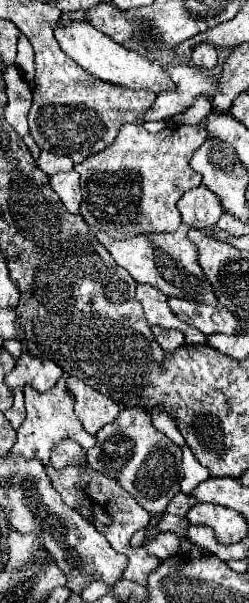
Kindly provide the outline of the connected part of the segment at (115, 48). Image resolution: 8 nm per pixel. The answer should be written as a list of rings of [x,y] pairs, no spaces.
[[[58,18],[56,26],[54,26],[54,36],[56,36],[64,54],[68,54],[78,66],[82,66],[86,72],[90,72],[92,76],[96,76],[100,80],[120,84],[126,88],[154,90],[156,94],[162,90],[168,90],[172,86],[164,68],[160,68],[156,62],[148,60],[140,52],[126,50],[122,44],[108,38],[104,32],[92,28],[92,24],[86,20],[62,20],[62,18]]]

